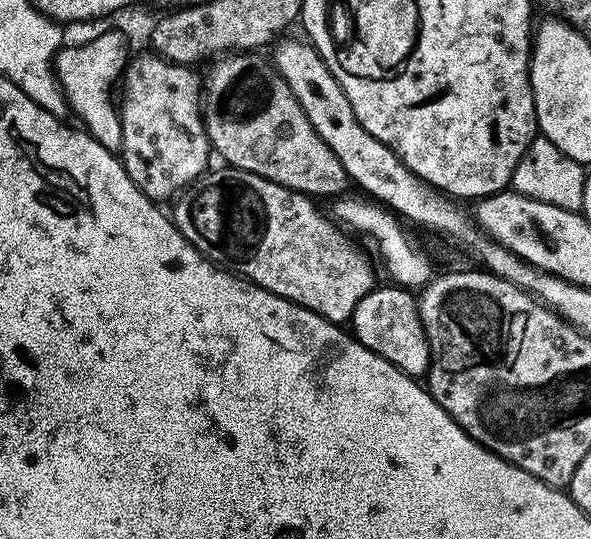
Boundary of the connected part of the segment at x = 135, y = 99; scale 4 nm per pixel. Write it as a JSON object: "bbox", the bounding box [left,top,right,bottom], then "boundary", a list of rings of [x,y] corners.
{"bbox":[121,55,213,202],"boundary":[[[146,55],[136,60],[134,57],[121,80],[121,159],[123,169],[136,186],[150,200],[164,202],[191,187],[208,171],[207,159],[213,156],[213,147],[203,124],[200,73],[195,73],[194,67],[173,64],[162,56]]]}

